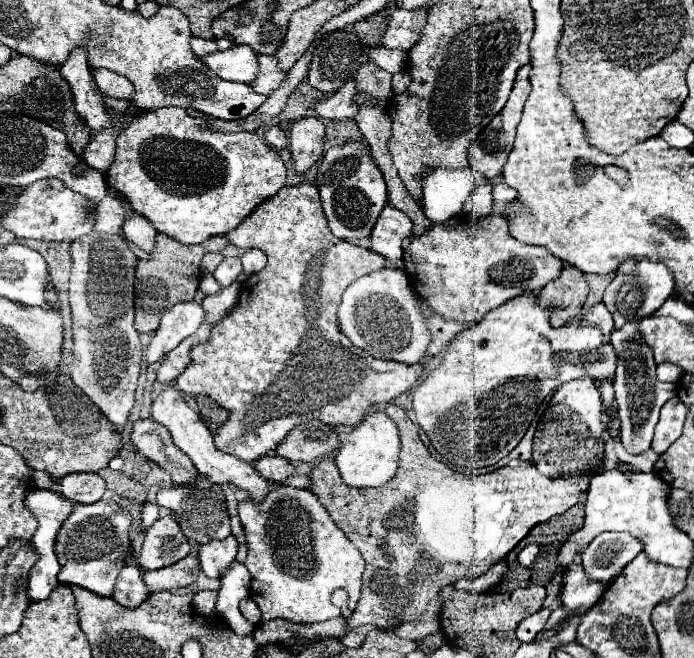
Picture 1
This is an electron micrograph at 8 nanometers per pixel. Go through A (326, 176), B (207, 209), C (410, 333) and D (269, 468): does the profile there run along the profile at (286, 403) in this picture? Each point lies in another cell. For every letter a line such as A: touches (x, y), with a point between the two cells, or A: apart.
A: touches (326, 217)
B: touches (253, 210)
C: touches (351, 340)
D: touches (262, 457)

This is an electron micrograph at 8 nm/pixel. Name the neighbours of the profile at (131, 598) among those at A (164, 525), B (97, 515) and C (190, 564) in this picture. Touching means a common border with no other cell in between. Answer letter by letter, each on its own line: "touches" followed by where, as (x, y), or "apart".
A: touches (139, 565)
B: touches (119, 576)
C: touches (145, 582)

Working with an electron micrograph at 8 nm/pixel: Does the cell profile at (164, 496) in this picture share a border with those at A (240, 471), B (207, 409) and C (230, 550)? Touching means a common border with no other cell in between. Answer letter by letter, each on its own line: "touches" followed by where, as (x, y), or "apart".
A: touches (210, 478)
B: apart
C: touches (213, 541)

